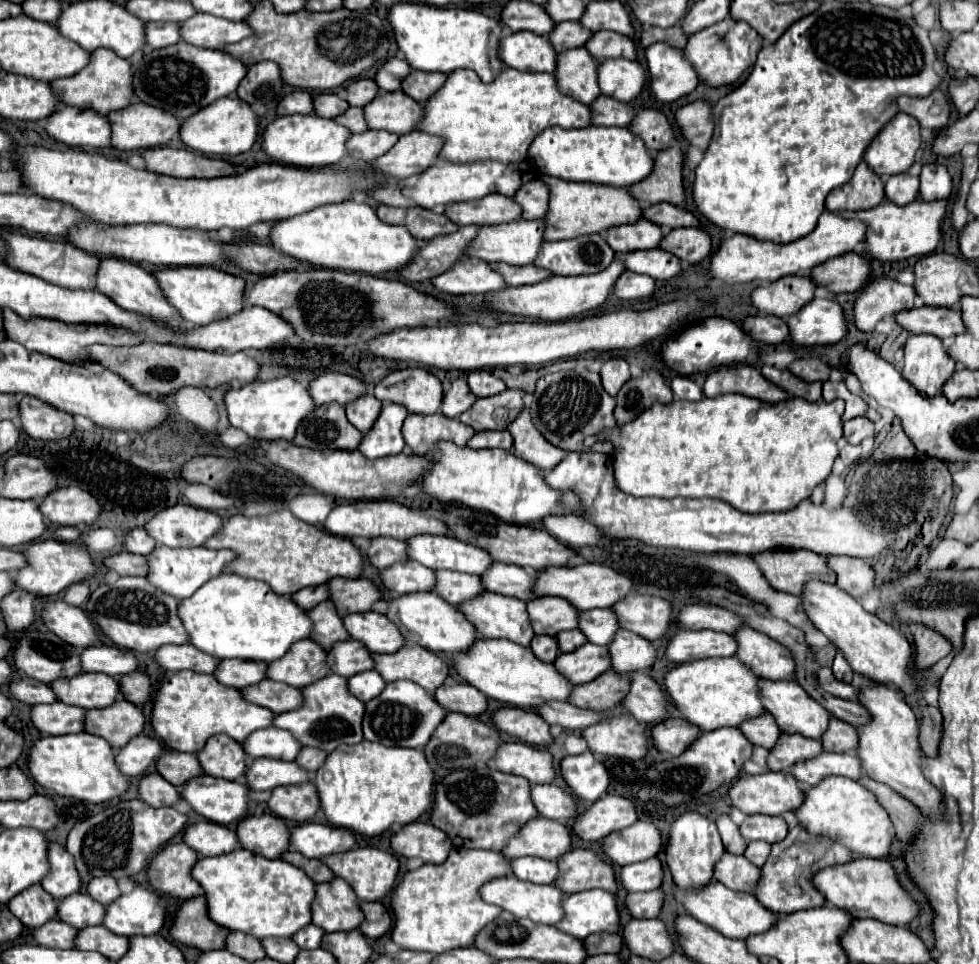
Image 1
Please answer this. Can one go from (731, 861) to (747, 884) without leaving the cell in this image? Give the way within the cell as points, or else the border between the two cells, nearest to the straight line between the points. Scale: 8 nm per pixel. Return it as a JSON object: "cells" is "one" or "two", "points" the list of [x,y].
{"cells":"one","points":[[730,883]]}

